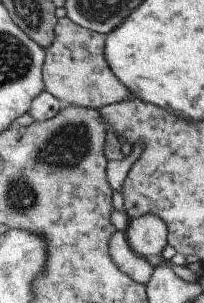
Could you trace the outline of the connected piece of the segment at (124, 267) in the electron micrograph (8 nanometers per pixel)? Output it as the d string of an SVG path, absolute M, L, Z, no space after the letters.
M116 231L112 235L110 248L111 257L120 270L131 276L137 283L147 286L154 276L155 266L130 246L126 232Z

